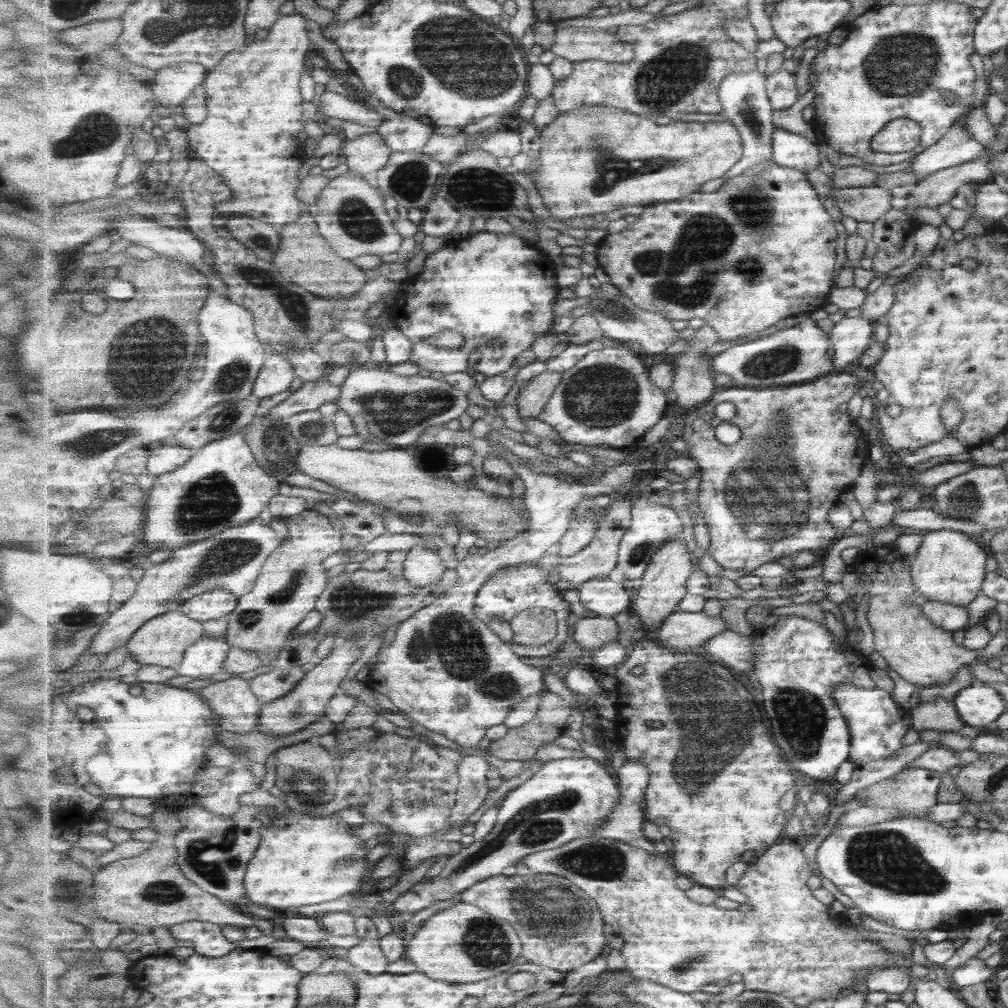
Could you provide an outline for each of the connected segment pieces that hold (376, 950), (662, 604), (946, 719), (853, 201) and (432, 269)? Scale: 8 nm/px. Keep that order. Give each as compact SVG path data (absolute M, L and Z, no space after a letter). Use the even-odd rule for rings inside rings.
M356 916L356 932L361 938L361 943L348 950L346 959L359 969L371 976L386 973L390 964L380 946L381 936L375 928L371 917Z
M683 535L669 539L655 553L642 580L636 585L636 600L631 604L631 608L640 616L644 630L657 632L667 616L674 613L675 606L682 603L688 594L687 582L696 565L691 562L691 551L682 537Z
M942 698L919 704L912 709L911 718L913 729L917 732L933 730L958 733L964 727L953 703Z
M877 185L832 189L829 196L843 215L857 222L874 223L892 209L891 191Z
M483 230L477 233L477 236L448 241L441 250L427 256L417 280L401 289L395 306L391 308L391 318L395 327L401 329L413 343L410 362L419 368L442 374L466 372L471 375L475 372L479 379L497 376L515 367L515 358L521 352L531 349L537 338L552 332L551 325L556 317L554 304L560 291L557 274L558 269L553 259L539 248L529 246L523 237ZM527 314L530 314L533 320L525 320ZM441 330L457 331L463 336L464 344L457 349L445 349L425 341ZM489 340L499 340L500 344L491 347Z

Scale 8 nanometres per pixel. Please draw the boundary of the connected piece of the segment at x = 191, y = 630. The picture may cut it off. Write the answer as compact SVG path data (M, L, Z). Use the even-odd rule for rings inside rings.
M175 609L151 619L139 628L128 642L125 652L133 655L144 665L177 668L178 664L183 660L187 648L195 644L200 638L203 638L205 634L201 621L193 620L181 609Z

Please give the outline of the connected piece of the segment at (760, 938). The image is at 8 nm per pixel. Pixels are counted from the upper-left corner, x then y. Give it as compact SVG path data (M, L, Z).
M581 837L572 840L570 843L564 844L557 848L550 848L546 851L535 852L535 854L526 856L522 859L525 866L533 870L535 874L557 874L557 876L565 876L569 878L573 884L579 884L579 888L583 888L587 894L591 894L593 899L598 902L600 911L606 924L610 925L614 930L615 936L623 939L624 947L621 950L622 957L625 959L626 971L635 979L652 980L654 983L662 984L676 992L683 992L691 994L692 992L699 992L705 984L713 984L714 980L723 980L729 978L731 974L741 974L743 976L744 991L751 990L752 992L771 992L779 995L789 997L791 1000L798 996L806 996L807 998L816 1000L837 1000L837 996L845 989L851 991L851 987L855 986L859 980L866 980L867 975L875 969L879 969L881 965L889 963L889 951L885 950L881 944L865 938L865 936L857 936L857 934L849 934L845 929L839 928L839 924L849 926L847 920L840 908L829 901L828 898L819 899L815 896L815 892L807 886L809 876L813 876L813 871L809 867L809 860L803 854L803 845L800 841L786 842L779 841L774 845L768 847L765 852L757 858L754 864L745 866L743 874L739 882L735 884L741 893L746 896L746 903L750 906L748 912L741 912L737 909L725 910L718 908L715 905L697 904L693 902L688 896L687 891L681 889L676 884L679 873L671 863L671 856L668 854L655 854L654 852L647 852L645 848L637 848L634 845L627 844L626 841L615 840L612 838L598 837Z

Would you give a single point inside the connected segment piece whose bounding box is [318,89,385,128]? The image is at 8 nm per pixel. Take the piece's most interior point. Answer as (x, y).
(335, 105)

